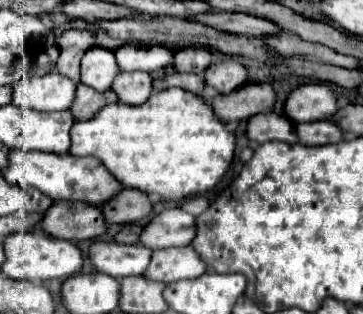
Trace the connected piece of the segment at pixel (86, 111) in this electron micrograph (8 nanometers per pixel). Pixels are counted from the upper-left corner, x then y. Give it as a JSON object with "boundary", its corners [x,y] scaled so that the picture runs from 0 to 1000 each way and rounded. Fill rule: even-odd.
{"boundary":[[[215,264],[215,322],[204,322],[204,347],[193,347],[215,385],[242,385],[253,379],[281,341],[320,328],[325,309],[314,290],[292,290],[292,296],[270,296],[259,283],[248,283],[231,264]]]}

